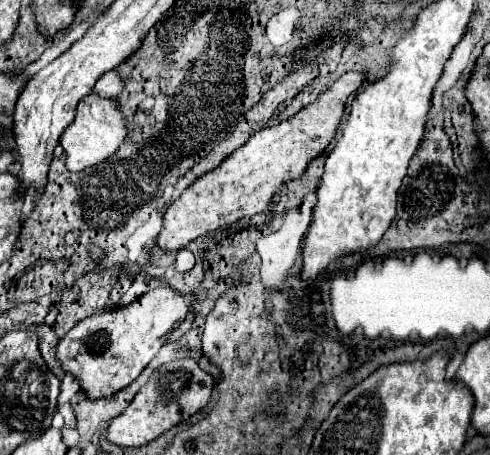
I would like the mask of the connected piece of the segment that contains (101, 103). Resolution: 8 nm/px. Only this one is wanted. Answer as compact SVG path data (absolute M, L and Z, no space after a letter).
M96 93L86 95L76 107L76 119L60 137L60 145L66 155L66 169L82 171L96 163L102 163L120 147L126 135L128 135L128 127L126 127L124 117L120 115L120 109L116 109L116 103L106 97L102 99Z

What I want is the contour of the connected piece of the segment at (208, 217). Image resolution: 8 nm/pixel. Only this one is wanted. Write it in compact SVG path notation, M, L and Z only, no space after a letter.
M344 73L298 115L282 121L276 127L254 133L248 143L244 143L244 147L232 151L232 155L228 155L228 159L224 159L216 169L200 175L200 179L186 187L186 191L166 207L162 215L162 231L156 237L156 245L166 253L178 251L196 237L208 235L222 225L268 209L274 191L284 181L300 177L306 171L308 163L328 147L344 115L346 99L356 89L360 89L362 81L362 73Z

